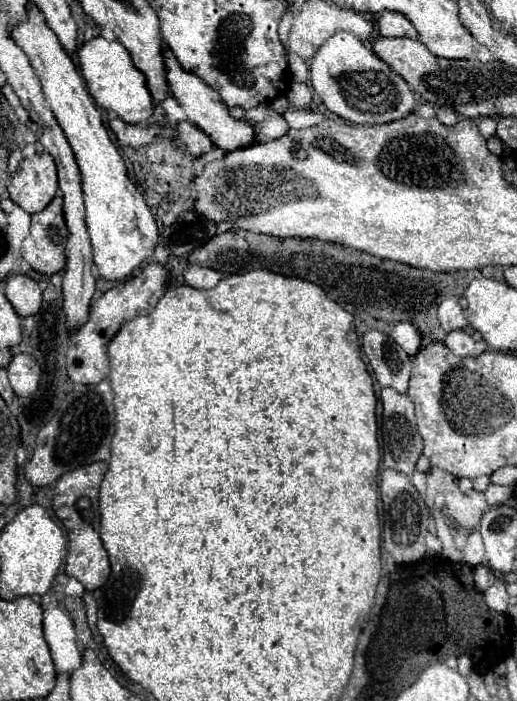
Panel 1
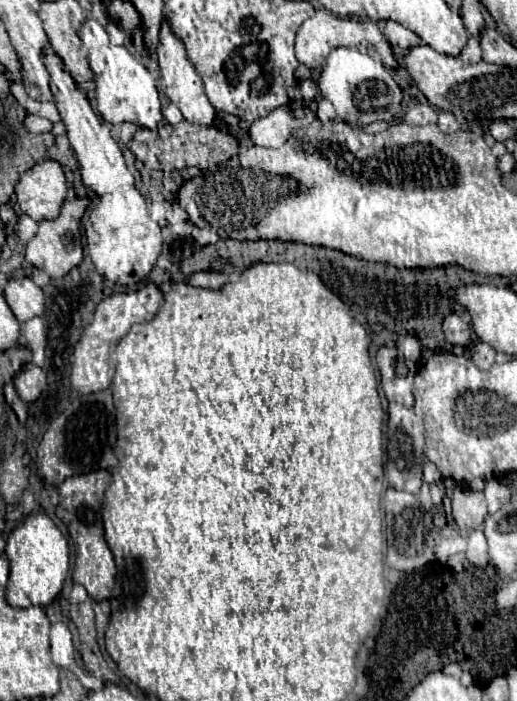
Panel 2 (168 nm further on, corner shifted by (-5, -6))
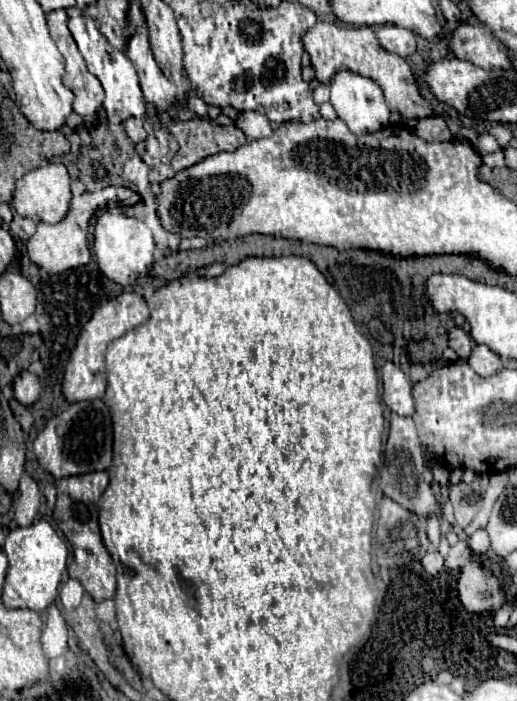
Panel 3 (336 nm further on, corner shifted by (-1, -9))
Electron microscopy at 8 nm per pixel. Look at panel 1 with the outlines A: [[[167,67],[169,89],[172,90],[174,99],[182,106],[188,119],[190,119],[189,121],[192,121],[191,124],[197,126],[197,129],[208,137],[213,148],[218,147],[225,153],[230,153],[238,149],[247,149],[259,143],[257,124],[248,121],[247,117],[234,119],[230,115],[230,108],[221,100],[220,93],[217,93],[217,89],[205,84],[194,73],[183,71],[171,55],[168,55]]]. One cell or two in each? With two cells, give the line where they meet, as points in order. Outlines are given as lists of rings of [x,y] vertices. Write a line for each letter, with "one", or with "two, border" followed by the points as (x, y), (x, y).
A: one

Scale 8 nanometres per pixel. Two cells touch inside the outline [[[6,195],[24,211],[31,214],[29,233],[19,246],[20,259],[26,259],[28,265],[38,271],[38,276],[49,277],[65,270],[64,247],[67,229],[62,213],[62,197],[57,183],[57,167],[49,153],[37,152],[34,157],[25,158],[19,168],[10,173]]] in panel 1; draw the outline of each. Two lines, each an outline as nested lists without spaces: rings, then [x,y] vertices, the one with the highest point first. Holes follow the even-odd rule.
[[[37,152],[34,157],[25,158],[19,168],[10,173],[7,184],[6,195],[18,206],[22,207],[28,214],[39,213],[48,205],[58,190],[57,167],[53,157],[49,153]]]
[[[56,192],[48,205],[39,213],[31,214],[31,227],[29,233],[19,246],[20,259],[26,259],[28,265],[38,271],[38,276],[49,277],[55,273],[62,273],[65,270],[64,247],[67,240],[67,229],[62,213],[62,197]]]

